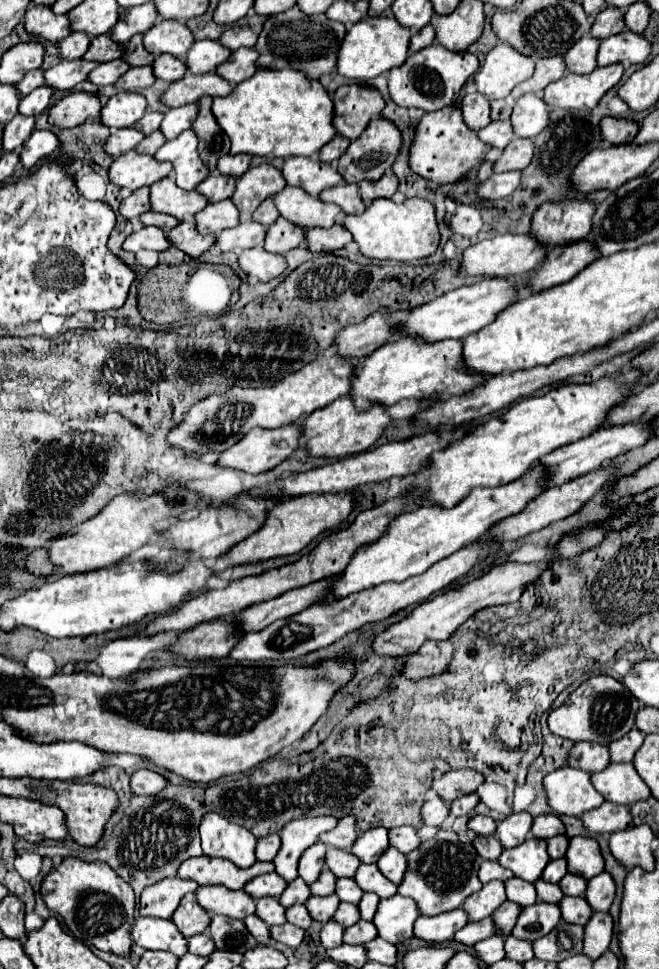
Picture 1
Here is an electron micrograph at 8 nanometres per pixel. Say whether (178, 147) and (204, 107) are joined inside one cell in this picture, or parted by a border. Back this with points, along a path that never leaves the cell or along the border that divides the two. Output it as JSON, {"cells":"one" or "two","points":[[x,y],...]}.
{"cells":"two","points":[[192,128],[197,133],[198,151],[201,155],[202,163],[205,163],[206,167],[209,167],[212,173]]}

